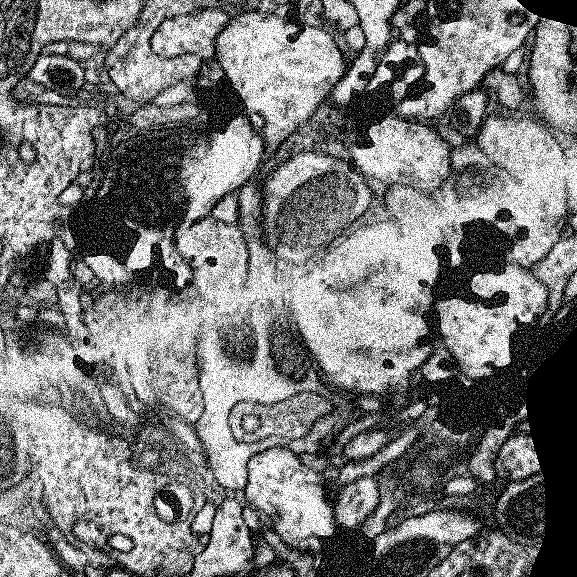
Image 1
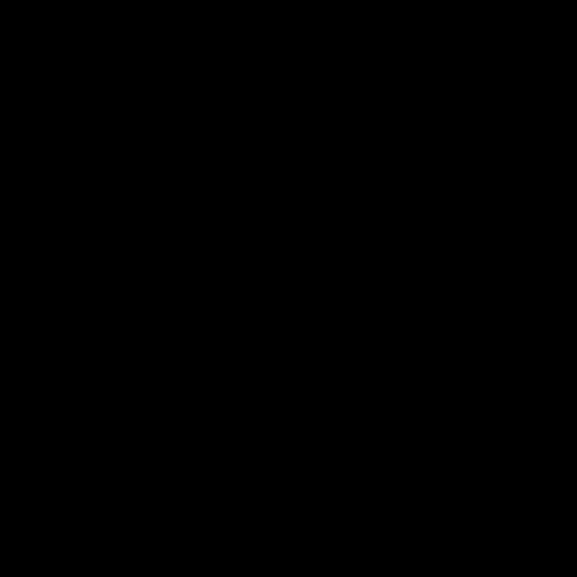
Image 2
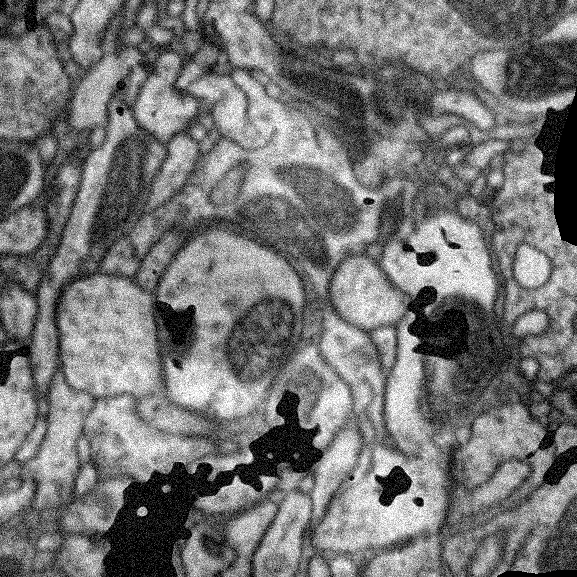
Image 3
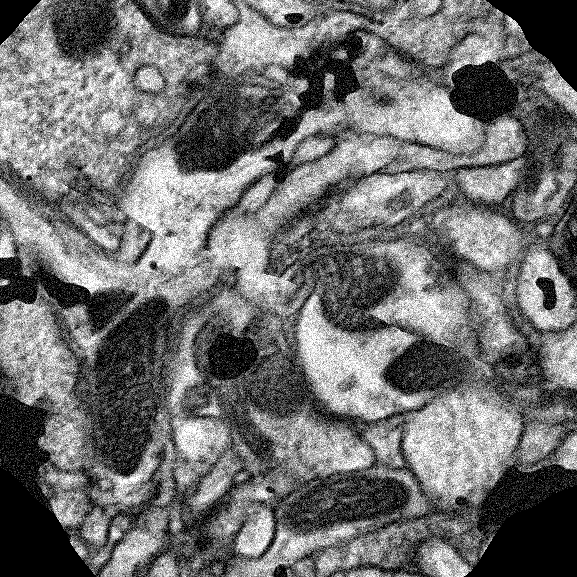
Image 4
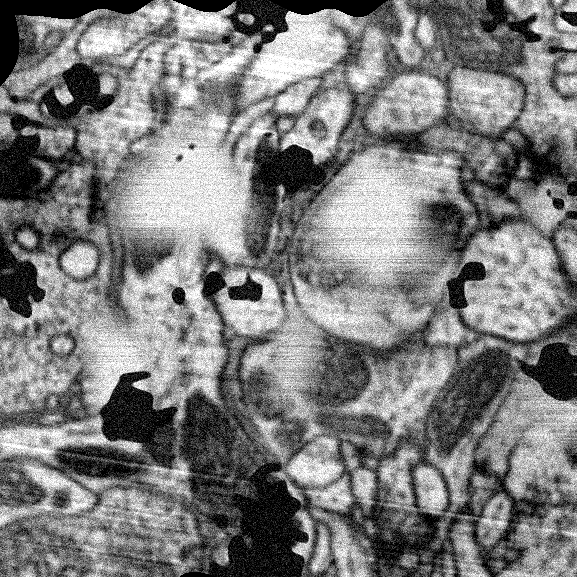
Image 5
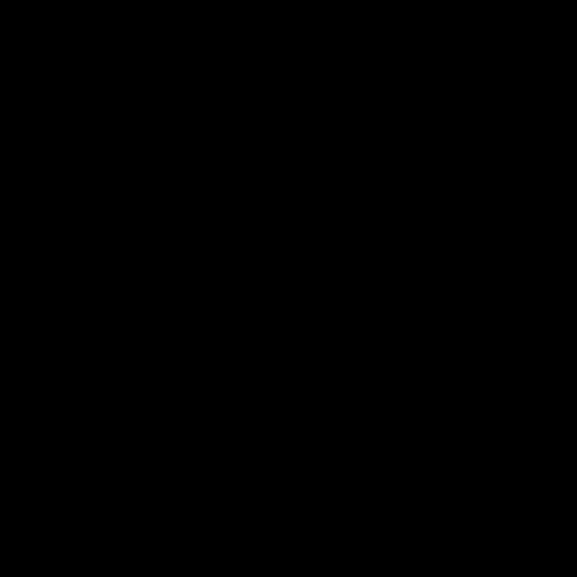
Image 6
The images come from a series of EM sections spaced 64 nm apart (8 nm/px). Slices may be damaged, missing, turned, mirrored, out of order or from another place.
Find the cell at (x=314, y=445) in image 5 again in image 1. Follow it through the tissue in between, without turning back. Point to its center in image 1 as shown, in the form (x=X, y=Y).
(x=293, y=495)

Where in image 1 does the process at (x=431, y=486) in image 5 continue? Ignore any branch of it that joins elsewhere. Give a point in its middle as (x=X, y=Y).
(x=354, y=502)

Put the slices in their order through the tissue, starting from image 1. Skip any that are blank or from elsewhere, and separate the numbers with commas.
1, 3, 4, 5

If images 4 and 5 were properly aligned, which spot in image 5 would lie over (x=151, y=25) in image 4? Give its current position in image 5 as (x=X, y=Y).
(x=19, y=200)

